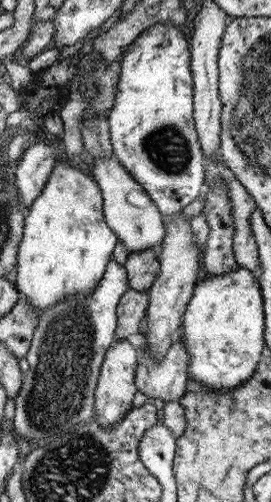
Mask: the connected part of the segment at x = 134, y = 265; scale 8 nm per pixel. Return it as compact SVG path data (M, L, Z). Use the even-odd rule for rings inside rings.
M157 248L135 251L128 254L125 262L128 274L128 285L141 294L152 290L153 284L160 275L160 261Z

